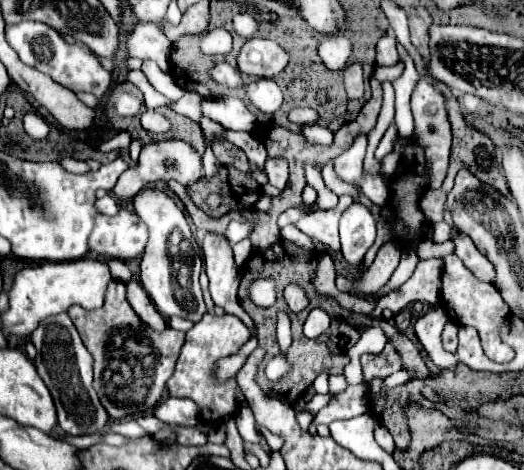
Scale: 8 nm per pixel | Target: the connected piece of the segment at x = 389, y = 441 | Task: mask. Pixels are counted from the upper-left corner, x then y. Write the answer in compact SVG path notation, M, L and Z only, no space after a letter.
M381 423L375 425L375 439L387 453L393 453L393 437L385 425L381 425Z

